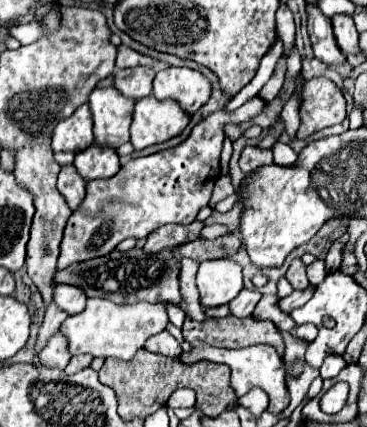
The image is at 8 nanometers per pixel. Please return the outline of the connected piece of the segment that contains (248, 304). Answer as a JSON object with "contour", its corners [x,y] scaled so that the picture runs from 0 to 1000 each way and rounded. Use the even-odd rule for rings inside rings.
{"contour":[[[662,677],[635,705],[624,705],[624,724],[629,724],[629,738],[640,742],[678,742],[700,714],[700,705],[711,700],[711,686],[706,681],[678,681],[678,677]]]}

